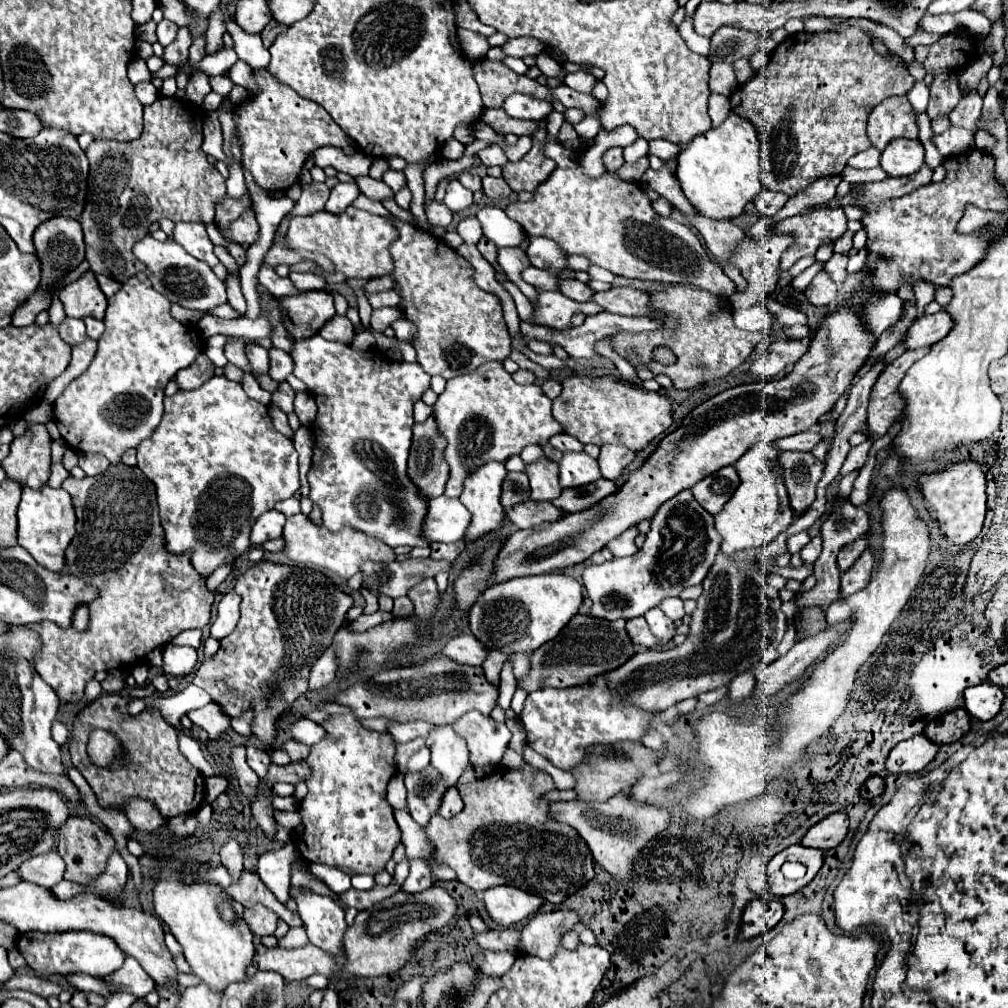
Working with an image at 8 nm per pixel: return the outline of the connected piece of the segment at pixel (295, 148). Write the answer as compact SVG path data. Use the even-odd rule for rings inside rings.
M257 70L257 96L235 108L235 124L243 138L243 166L249 168L263 190L285 192L297 184L307 156L321 146L337 146L345 154L355 154L355 142L333 122L333 118L315 102L297 96L289 86L281 86L271 74Z

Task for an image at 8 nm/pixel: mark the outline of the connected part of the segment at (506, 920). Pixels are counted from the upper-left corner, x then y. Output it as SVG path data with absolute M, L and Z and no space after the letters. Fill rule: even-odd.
M497 886L483 894L483 902L489 916L497 924L511 926L535 914L543 906L545 900L541 896L513 890L511 886Z

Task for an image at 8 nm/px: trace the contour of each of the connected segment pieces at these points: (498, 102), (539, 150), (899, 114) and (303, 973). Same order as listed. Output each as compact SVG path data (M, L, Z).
M487 58L473 62L473 78L479 84L485 108L501 108L505 98L515 92L547 100L547 86L541 86L537 80L527 76L515 74L503 62L493 62Z
M547 116L539 120L537 130L531 134L533 146L519 162L507 162L503 166L503 178L511 186L513 192L533 192L539 184L543 184L557 164L545 156L543 148L547 144Z
M893 96L875 106L867 126L873 144L889 144L893 138L917 140L919 130L913 120L913 106L907 96Z
M263 944L255 946L255 956L251 960L257 970L275 970L283 974L285 980L305 980L311 974L333 974L337 972L337 964L333 958L323 954L313 944L303 948L287 950L287 948L265 948Z

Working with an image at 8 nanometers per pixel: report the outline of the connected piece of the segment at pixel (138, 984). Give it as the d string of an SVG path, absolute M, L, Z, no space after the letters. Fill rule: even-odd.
M127 956L127 960L123 962L123 966L119 970L115 970L113 974L107 974L103 978L103 982L107 984L109 994L127 992L127 994L133 994L137 998L143 998L151 990L155 990L155 982L131 956Z

